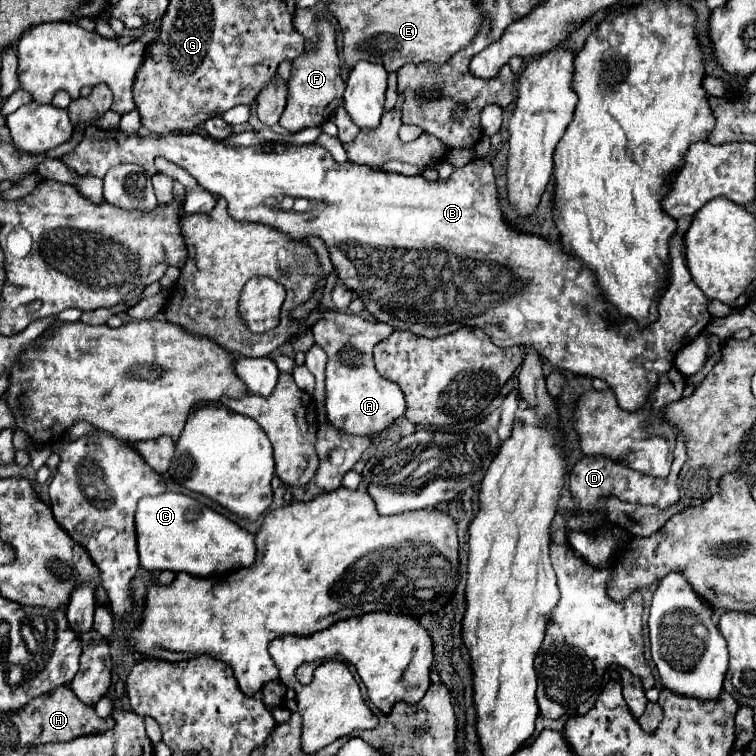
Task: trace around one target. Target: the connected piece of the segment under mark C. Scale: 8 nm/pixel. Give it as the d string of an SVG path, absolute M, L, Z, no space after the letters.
M163 492L139 500L135 514L137 552L145 570L187 572L191 576L221 576L245 568L255 560L253 534L217 514L187 494Z

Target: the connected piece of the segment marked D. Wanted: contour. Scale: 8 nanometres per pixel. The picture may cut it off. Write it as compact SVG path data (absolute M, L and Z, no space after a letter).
M678 433L676 437L676 446L673 451L673 462L671 466L671 474L667 478L653 478L653 476L645 476L641 472L635 472L631 468L621 466L619 462L613 462L609 458L599 458L599 456L585 456L583 460L579 460L570 471L569 490L573 502L577 504L577 512L581 510L589 510L589 512L597 512L601 502L609 496L617 496L619 500L631 502L631 504L657 504L659 508L667 508L671 504L675 504L679 500L679 488L677 488L677 476L686 460L686 439Z

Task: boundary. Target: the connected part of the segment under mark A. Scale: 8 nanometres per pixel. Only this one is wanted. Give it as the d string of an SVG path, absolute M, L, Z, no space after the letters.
M321 306L323 318L315 324L313 336L327 356L325 408L335 430L353 436L375 436L405 414L405 396L401 388L383 378L373 362L373 346L391 334L389 324L369 322L351 312L329 310Z

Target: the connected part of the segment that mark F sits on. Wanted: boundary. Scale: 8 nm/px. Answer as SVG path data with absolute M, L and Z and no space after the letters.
M299 8L295 12L293 24L297 32L301 32L307 40L313 42L313 50L309 54L303 52L299 58L293 60L291 78L289 78L289 100L279 120L279 124L287 132L297 132L301 128L321 126L323 122L327 122L333 116L335 108L341 104L345 92L345 82L341 78L341 62L339 62L337 42L335 42L335 30L331 22L327 18L319 18L317 22L317 16L311 10Z

